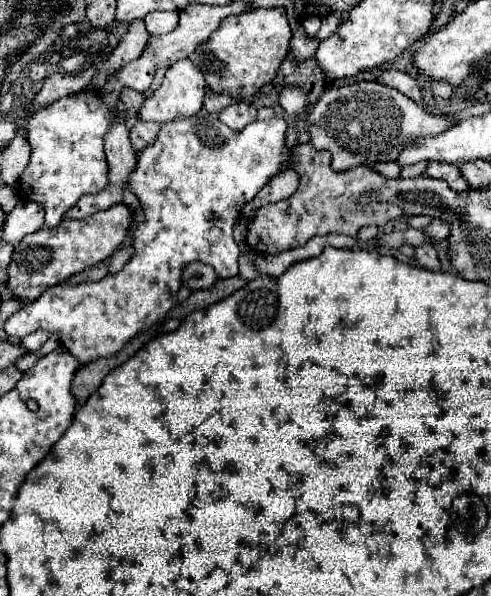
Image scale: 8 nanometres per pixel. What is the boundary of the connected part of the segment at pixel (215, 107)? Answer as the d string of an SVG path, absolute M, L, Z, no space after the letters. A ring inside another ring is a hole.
M209 89L207 95L205 95L205 103L203 103L203 107L207 109L207 113L217 115L217 113L221 113L221 109L225 109L225 107L229 107L229 105L233 105L233 103L237 103L235 97L225 97L225 95L221 95L221 93L213 93L213 91Z

